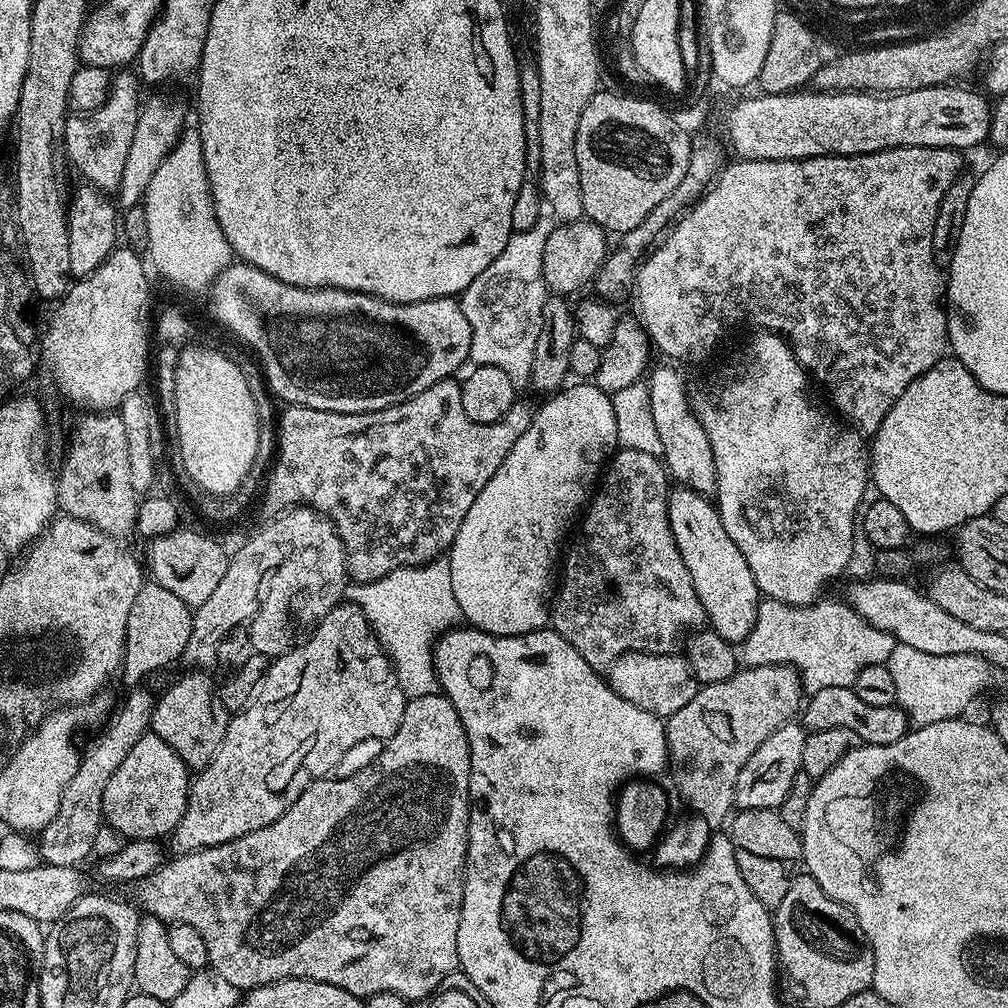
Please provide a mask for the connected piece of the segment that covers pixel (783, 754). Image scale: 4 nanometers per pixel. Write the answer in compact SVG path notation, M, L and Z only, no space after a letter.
M789 722L774 730L750 758L746 758L746 766L738 770L738 778L734 786L734 804L737 809L758 810L759 808L779 809L780 804L790 794L790 786L800 773L800 759L806 729L803 723Z

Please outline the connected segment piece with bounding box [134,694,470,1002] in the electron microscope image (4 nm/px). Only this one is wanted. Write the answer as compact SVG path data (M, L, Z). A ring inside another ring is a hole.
M443 694L413 696L404 705L402 722L396 733L383 741L380 753L369 764L349 776L321 778L312 781L307 790L288 807L286 814L262 830L242 834L230 842L193 852L173 855L172 861L161 863L154 874L135 885L135 903L141 913L163 920L165 924L194 926L206 942L211 971L217 972L230 986L241 990L261 988L279 980L313 980L338 986L350 994L367 998L374 994L393 992L404 1000L427 1001L440 988L446 974L457 971L458 922L464 897L464 859L468 856L468 783L470 782L470 750L466 730L458 718L458 710Z

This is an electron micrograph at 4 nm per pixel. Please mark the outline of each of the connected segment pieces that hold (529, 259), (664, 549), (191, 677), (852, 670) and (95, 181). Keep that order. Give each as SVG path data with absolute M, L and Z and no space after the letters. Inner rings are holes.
M542 214L530 230L513 232L505 256L492 263L488 274L480 282L472 282L459 297L460 309L471 328L469 363L473 367L492 365L505 371L517 390L531 383L534 347L542 330L542 310L548 297L541 274L542 253L553 227L553 217ZM500 264L506 264L504 270L500 270ZM518 282L524 282L524 292L518 292Z
M620 448L619 451L611 457L610 463L607 465L606 471L603 473L602 479L599 481L598 487L595 489L594 495L591 497L590 503L587 505L586 511L583 513L582 521L584 525L580 528L580 537L572 544L572 549L567 552L562 560L562 568L564 564L564 581L559 581L558 591L555 593L554 599L550 604L550 624L555 632L562 634L562 638L566 638L566 642L570 642L570 646L574 646L574 650L578 650L578 654L582 654L582 658L586 658L586 662L590 662L590 666L597 670L607 670L611 668L614 661L622 654L627 652L667 652L669 654L675 653L681 647L682 637L685 634L691 633L693 630L699 629L705 623L706 617L704 615L704 607L698 598L698 594L694 590L694 582L690 578L690 570L686 570L686 562L682 562L682 554L678 550L678 546L674 542L674 534L670 530L670 518L668 517L668 493L670 488L670 480L666 475L666 469L662 463L661 457L654 454L642 454L642 450L630 450L629 448Z
M188 670L185 676L178 677L161 696L158 696L152 710L151 735L162 738L162 742L166 742L166 746L170 746L170 750L174 750L178 758L182 758L189 770L199 770L208 765L210 758L218 754L218 746L222 746L222 738L226 738L228 729L230 713L220 701L217 681L212 681L208 676L211 675L204 670Z
M761 599L754 629L740 648L740 656L745 665L791 664L799 673L801 685L807 693L824 690L831 686L851 687L859 671L866 666L885 664L897 642L892 635L877 627L870 626L845 601L817 601L815 604L795 605L778 602L776 599Z
M120 70L113 75L112 91L106 103L98 110L83 114L72 114L64 121L62 148L68 151L72 164L84 175L83 179L105 194L117 191L125 169L131 138L138 122L142 105L141 81L135 71Z

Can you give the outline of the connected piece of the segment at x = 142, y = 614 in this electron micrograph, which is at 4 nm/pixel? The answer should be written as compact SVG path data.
M146 582L139 588L126 622L124 662L120 672L120 679L122 678L126 687L139 687L148 674L176 660L178 662L183 657L192 629L192 613L188 604L165 587Z

